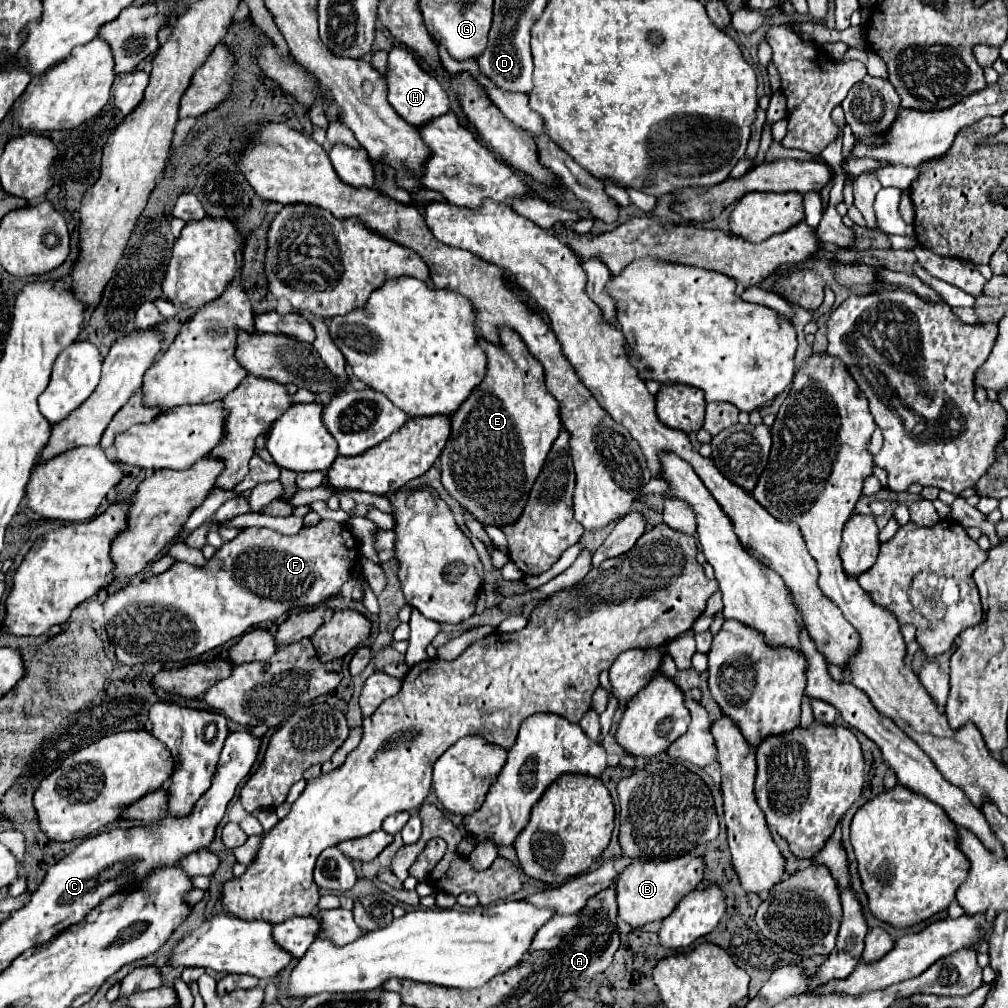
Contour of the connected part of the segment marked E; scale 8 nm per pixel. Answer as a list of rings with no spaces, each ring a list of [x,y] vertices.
[[[502,327],[498,335],[500,335],[498,345],[482,337],[478,341],[488,359],[486,375],[472,389],[470,397],[462,403],[462,407],[452,415],[452,435],[440,455],[440,463],[442,463],[442,485],[450,493],[450,497],[484,527],[494,525],[502,529],[520,519],[528,495],[532,491],[532,485],[538,479],[544,461],[548,457],[548,451],[554,439],[558,437],[562,425],[560,425],[558,401],[546,389],[544,369],[540,361],[530,355],[522,337],[512,329]]]

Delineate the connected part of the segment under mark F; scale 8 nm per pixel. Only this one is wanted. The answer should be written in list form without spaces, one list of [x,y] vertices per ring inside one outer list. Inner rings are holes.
[[[320,521],[316,527],[302,527],[298,535],[286,537],[264,527],[246,527],[232,541],[224,543],[216,555],[202,567],[174,563],[168,571],[144,579],[140,585],[126,585],[104,603],[106,633],[118,633],[118,661],[122,665],[142,665],[148,661],[186,661],[218,645],[244,635],[250,627],[264,621],[276,621],[294,607],[312,607],[340,591],[348,581],[358,557],[356,539],[348,525]]]

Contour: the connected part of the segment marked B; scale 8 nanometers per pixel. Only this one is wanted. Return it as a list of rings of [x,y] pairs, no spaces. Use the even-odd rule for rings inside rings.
[[[686,855],[672,861],[632,861],[626,871],[618,877],[616,891],[618,891],[618,915],[624,923],[638,929],[646,923],[660,921],[670,915],[670,911],[676,907],[676,901],[682,899],[682,895],[694,891],[698,883],[702,881],[702,869],[704,863],[700,857]]]

